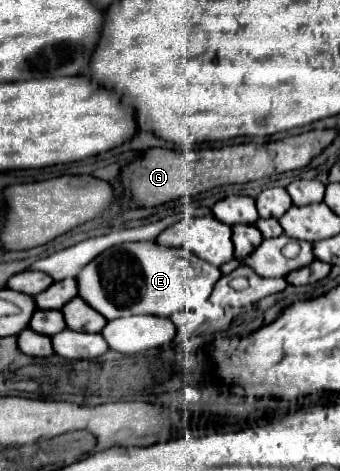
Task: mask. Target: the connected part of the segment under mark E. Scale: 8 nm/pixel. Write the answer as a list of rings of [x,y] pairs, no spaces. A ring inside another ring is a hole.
[[[156,241],[122,243],[100,253],[76,277],[78,297],[88,301],[92,309],[108,321],[128,315],[158,315],[170,317],[176,311],[202,303],[210,297],[214,283],[222,277],[220,269],[200,261],[188,249],[164,247]]]

